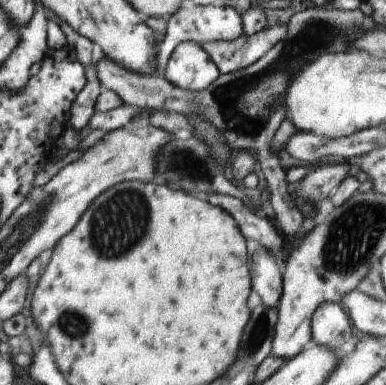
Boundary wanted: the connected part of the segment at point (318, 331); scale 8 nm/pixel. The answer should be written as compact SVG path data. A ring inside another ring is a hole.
M323 302L311 318L311 344L327 347L327 342L347 342L351 326L343 310L335 302Z

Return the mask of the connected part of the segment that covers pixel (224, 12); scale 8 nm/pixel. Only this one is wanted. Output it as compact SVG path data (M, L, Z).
M192 3L185 4L175 14L167 19L167 32L165 38L160 44L158 50L160 58L160 67L156 68L153 75L166 76L166 70L171 55L181 42L195 41L198 43L208 43L209 41L232 41L243 36L243 18L241 14L232 7L215 6L215 5L195 5Z

